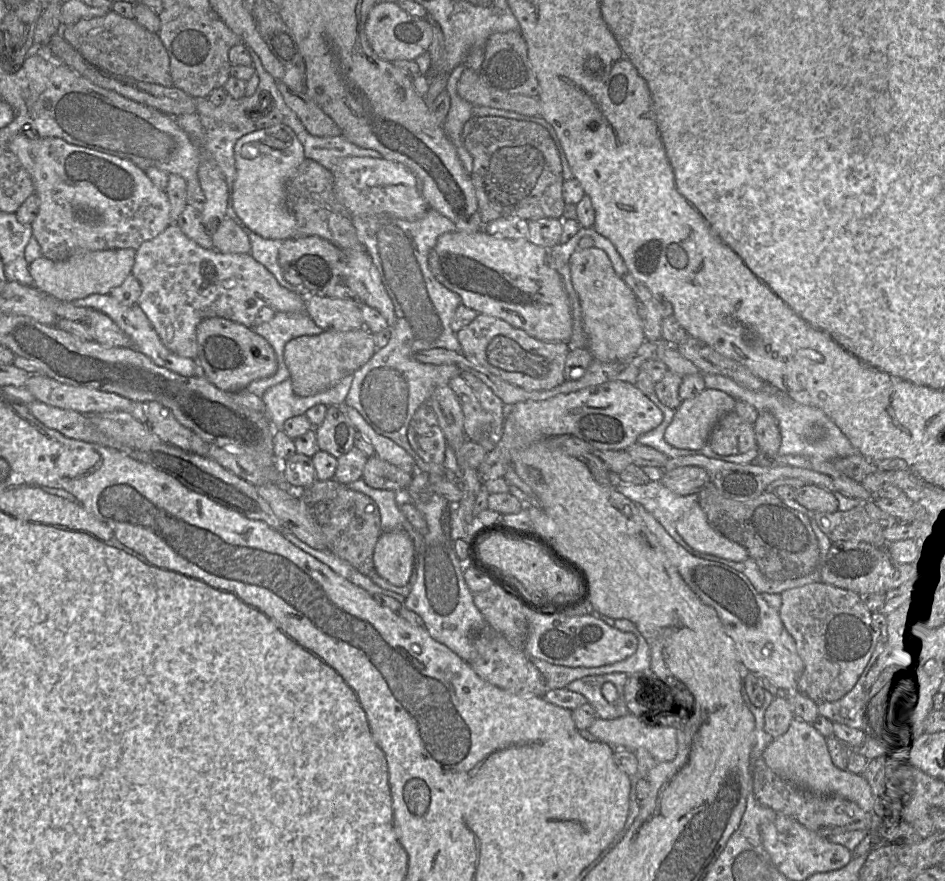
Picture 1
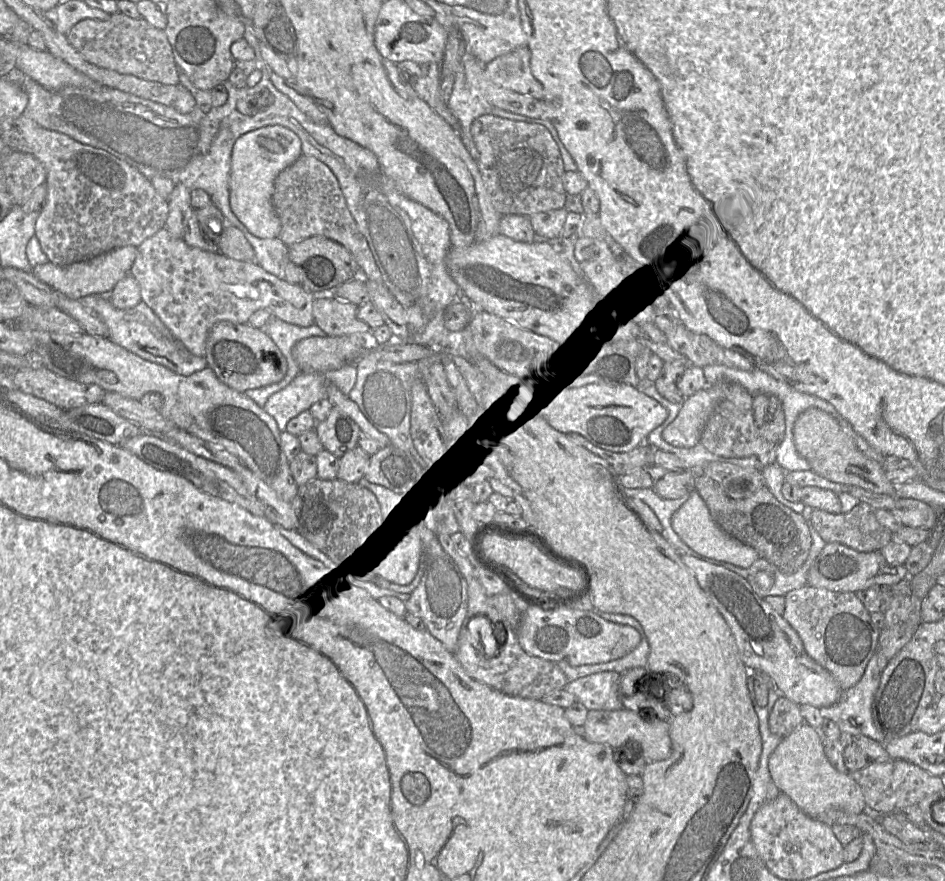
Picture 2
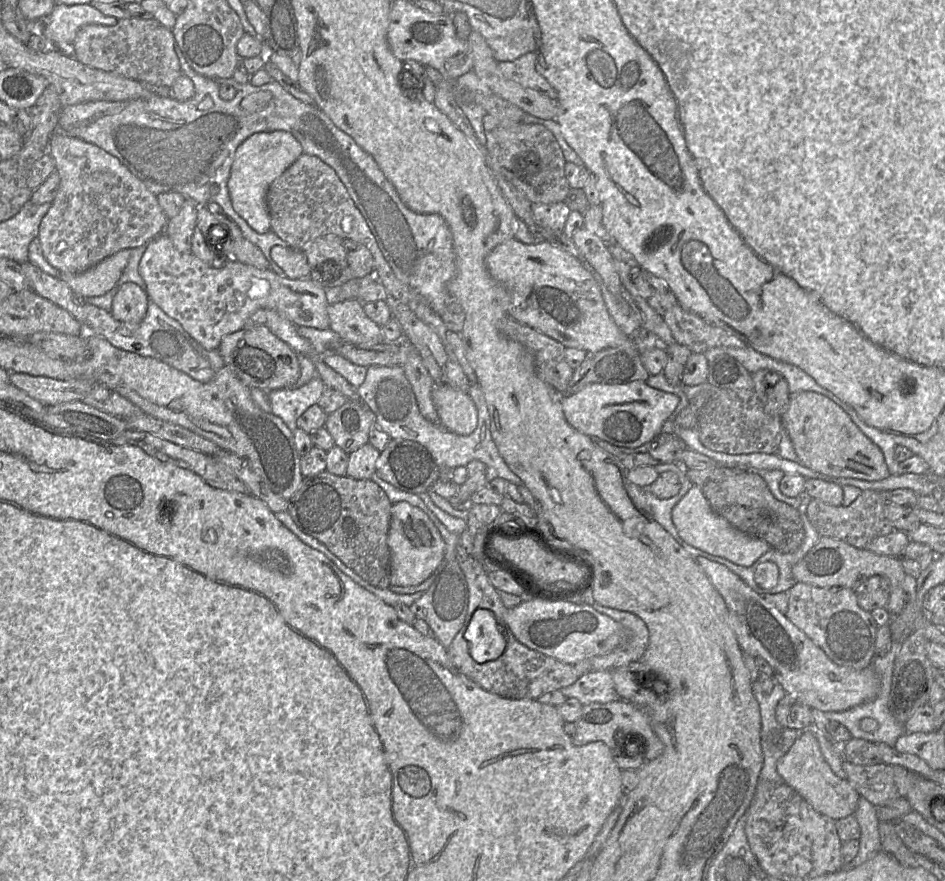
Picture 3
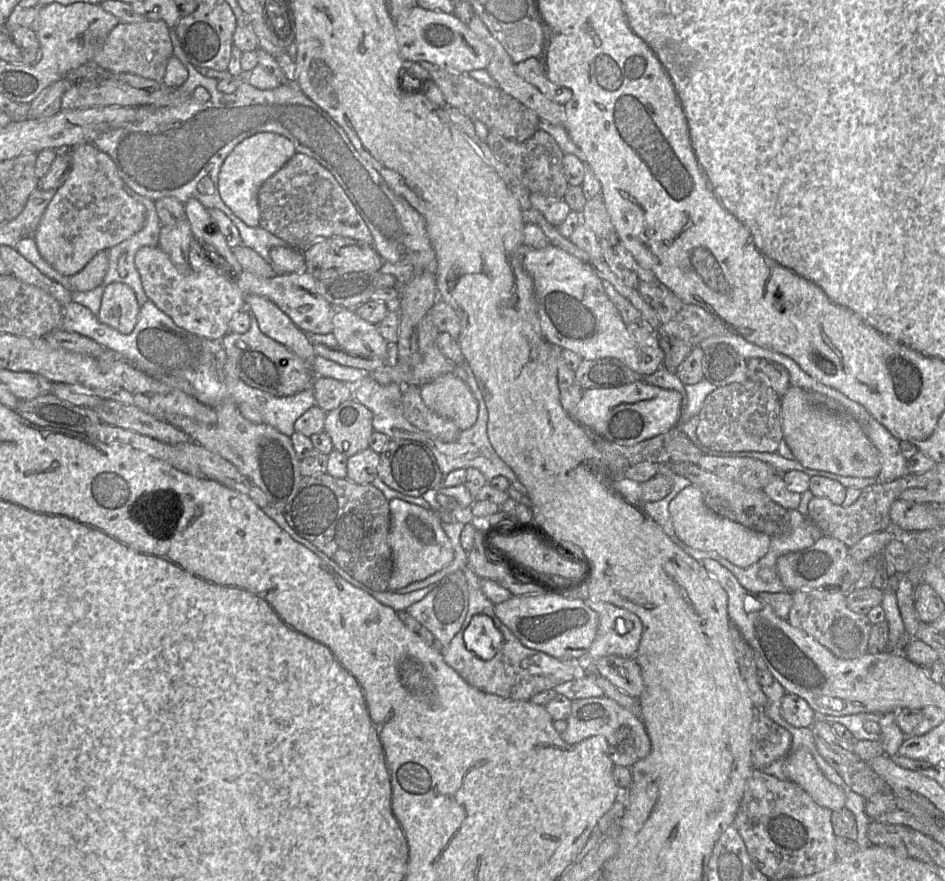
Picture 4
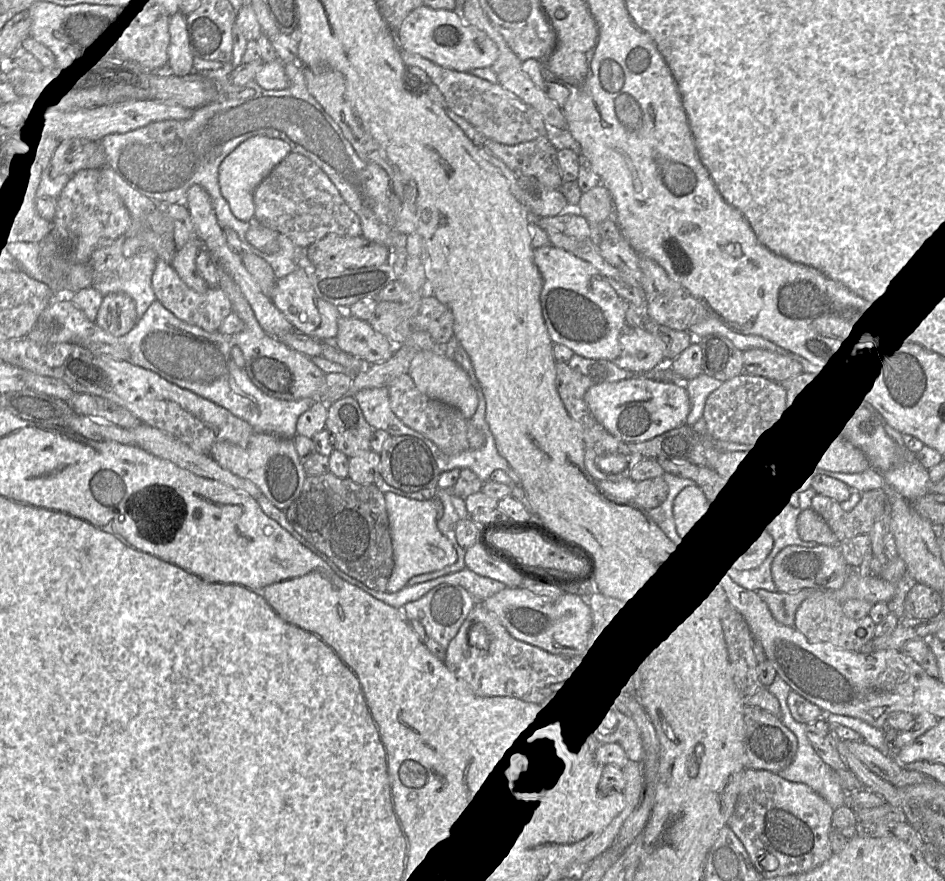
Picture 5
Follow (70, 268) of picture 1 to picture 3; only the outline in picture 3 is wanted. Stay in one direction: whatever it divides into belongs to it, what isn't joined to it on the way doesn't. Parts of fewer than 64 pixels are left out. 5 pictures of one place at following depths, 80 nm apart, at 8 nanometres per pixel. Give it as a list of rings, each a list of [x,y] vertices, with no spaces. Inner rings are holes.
[[[131,249],[120,250],[84,272],[60,273],[59,278],[81,299],[104,295],[116,286],[128,263],[130,254]]]

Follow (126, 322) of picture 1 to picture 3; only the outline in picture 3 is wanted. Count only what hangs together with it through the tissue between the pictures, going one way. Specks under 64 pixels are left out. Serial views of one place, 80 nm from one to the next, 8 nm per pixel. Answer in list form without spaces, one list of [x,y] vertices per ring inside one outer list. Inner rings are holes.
[[[149,300],[147,311],[138,325],[126,324],[113,318],[110,311],[84,303],[85,321],[82,323],[83,335],[104,337],[116,348],[150,357],[181,371],[201,383],[209,382],[224,366],[218,350],[206,350],[189,337],[181,325],[166,315],[155,303]]]

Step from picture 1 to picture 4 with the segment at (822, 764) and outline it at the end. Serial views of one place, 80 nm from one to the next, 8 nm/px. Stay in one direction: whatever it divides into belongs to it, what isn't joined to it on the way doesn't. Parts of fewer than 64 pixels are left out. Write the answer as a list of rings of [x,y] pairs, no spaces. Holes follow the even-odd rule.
[[[800,748],[784,758],[787,780],[799,785],[818,805],[837,811],[845,807],[847,790],[830,782],[818,768],[811,753]]]

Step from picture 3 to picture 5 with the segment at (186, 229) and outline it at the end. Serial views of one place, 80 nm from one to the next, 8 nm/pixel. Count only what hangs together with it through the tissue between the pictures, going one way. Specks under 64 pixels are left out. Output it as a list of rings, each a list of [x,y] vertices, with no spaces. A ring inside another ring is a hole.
[[[187,242],[182,248],[177,249],[170,265],[188,287],[198,293],[204,293],[209,286],[195,264],[200,247],[198,242]]]

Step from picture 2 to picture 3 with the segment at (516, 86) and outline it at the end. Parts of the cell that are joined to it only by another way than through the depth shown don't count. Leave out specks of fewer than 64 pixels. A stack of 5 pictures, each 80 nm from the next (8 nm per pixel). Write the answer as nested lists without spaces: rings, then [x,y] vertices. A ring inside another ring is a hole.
[[[530,52],[514,61],[499,62],[498,68],[506,79],[524,88],[533,89],[549,99],[557,100],[557,91],[536,71],[535,62],[535,53]]]

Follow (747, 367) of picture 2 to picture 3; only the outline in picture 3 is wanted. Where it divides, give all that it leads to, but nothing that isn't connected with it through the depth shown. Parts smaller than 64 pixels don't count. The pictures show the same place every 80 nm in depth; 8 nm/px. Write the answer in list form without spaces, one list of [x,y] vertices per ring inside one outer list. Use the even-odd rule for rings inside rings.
[[[677,301],[663,316],[669,327],[674,342],[687,347],[692,353],[706,353],[707,351],[719,347],[743,346],[743,342],[726,330],[717,327],[702,317],[684,309]]]

